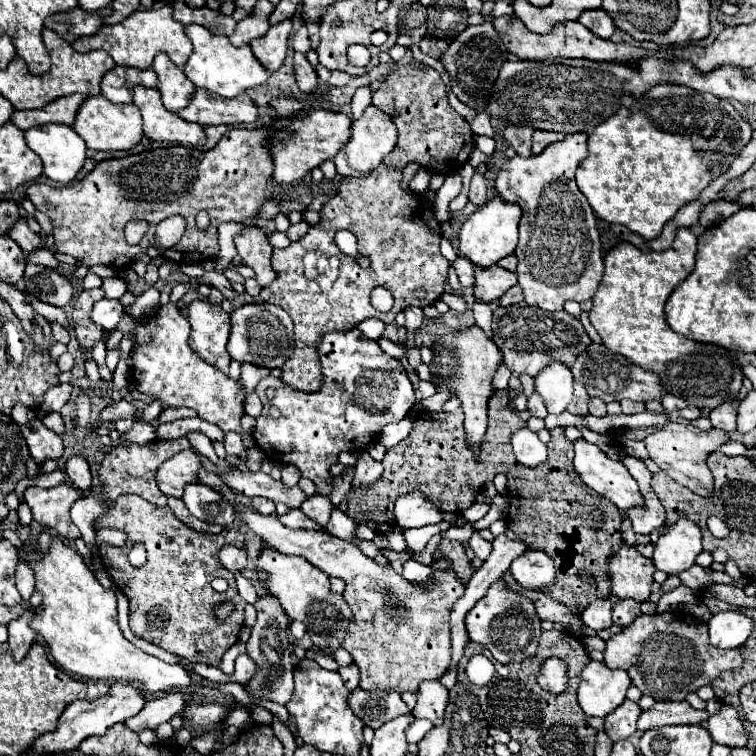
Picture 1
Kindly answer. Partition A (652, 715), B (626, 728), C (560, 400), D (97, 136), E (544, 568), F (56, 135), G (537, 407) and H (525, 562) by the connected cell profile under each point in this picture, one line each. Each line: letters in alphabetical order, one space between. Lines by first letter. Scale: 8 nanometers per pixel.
A
B
C
D
E H
F
G

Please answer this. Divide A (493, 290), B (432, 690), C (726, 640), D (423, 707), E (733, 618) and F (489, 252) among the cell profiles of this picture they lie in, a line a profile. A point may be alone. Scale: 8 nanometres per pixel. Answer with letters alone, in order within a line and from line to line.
A
B D
C E
F

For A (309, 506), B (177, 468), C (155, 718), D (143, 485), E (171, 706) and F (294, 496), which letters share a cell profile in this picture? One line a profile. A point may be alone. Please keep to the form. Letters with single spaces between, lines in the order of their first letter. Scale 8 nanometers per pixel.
A
B
C E
D
F

